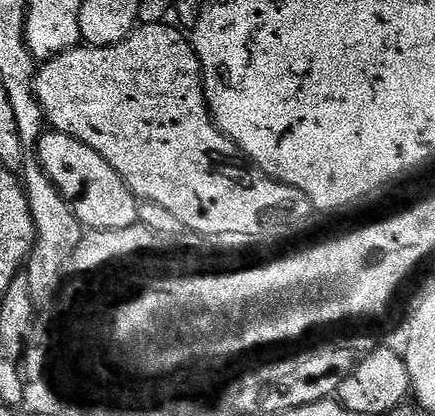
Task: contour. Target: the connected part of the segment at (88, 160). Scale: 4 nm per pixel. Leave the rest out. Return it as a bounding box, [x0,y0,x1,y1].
[36,131,139,231]

